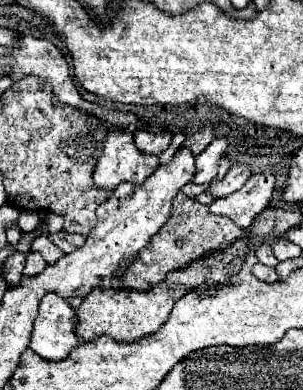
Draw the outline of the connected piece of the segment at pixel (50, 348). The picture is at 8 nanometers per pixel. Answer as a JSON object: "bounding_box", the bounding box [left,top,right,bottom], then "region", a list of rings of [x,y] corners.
{"bounding_box":[30,293,80,361],"region":[[[54,293],[44,295],[34,321],[30,347],[48,361],[66,359],[70,351],[80,345],[80,339],[76,337],[76,321],[76,311],[64,297]]]}

